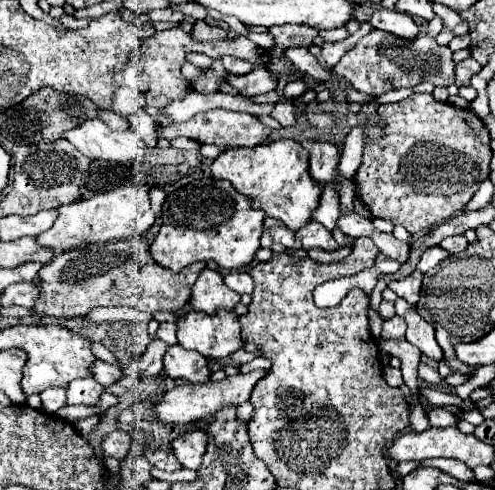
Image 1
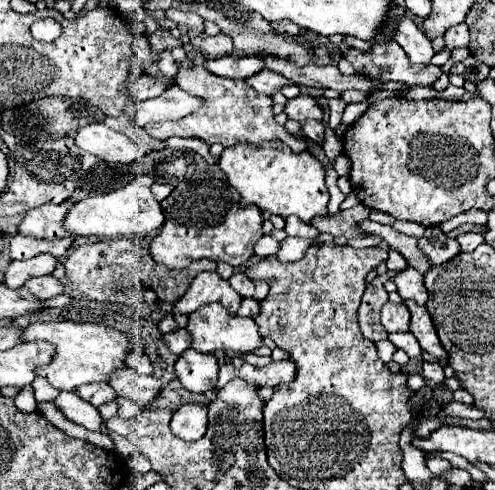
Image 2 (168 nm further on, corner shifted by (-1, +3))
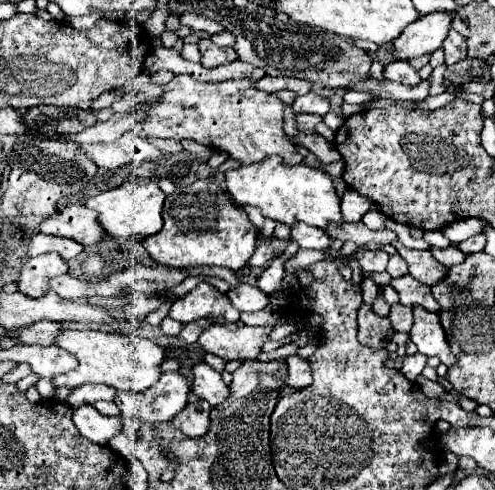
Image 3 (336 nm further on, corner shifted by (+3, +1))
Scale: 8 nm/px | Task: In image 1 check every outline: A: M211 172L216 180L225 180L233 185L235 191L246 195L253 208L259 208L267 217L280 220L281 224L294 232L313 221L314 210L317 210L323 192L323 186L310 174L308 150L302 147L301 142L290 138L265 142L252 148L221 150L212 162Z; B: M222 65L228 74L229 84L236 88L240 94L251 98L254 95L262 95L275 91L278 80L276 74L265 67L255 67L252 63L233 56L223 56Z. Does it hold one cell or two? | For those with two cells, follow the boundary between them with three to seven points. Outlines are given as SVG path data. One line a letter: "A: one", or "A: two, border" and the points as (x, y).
A: one
B: two, border (255, 67), (244, 74), (228, 75)

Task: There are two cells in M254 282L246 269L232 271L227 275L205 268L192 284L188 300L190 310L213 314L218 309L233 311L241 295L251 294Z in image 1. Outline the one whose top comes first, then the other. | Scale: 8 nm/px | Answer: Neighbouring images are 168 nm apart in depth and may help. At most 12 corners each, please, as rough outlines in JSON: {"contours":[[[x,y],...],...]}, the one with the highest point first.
{"contours":[[[205,268],[192,284],[192,311],[233,311],[241,295]],[[246,269],[224,275],[227,287],[238,295],[251,294],[254,282]]]}

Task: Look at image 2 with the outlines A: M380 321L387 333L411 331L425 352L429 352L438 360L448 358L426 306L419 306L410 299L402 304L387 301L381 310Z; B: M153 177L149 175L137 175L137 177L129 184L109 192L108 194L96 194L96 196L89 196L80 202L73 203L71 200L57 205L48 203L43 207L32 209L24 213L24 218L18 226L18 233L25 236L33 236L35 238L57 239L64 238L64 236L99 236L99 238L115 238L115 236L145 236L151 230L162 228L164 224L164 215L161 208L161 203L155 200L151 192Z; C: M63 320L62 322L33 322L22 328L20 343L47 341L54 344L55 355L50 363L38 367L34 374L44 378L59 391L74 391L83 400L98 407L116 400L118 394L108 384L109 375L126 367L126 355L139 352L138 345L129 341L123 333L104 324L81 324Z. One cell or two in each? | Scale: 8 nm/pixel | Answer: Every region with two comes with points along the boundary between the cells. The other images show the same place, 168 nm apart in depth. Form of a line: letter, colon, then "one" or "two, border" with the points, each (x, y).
A: two, border (402, 304), (409, 312), (409, 330)
B: two, border (74, 205), (66, 212), (61, 222), (61, 226), (69, 235)
C: two, border (107, 382), (91, 381), (82, 383), (74, 391)

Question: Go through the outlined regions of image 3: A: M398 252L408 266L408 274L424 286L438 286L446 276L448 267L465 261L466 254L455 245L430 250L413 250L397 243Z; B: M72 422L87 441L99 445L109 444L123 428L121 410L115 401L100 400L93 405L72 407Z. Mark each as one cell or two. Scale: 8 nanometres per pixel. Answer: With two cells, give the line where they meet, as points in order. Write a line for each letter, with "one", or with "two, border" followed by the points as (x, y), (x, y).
A: two, border (430, 250), (431, 254), (447, 267)
B: two, border (92, 405), (105, 415), (120, 416)

